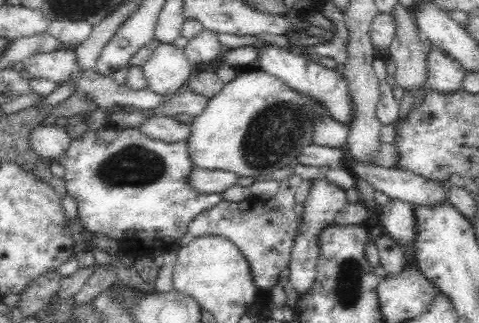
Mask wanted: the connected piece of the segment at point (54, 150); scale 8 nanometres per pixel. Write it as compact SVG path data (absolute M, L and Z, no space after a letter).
M40 123L30 131L30 146L34 152L55 163L55 159L70 147L72 139L67 133L67 129L57 127L56 124L45 125Z

